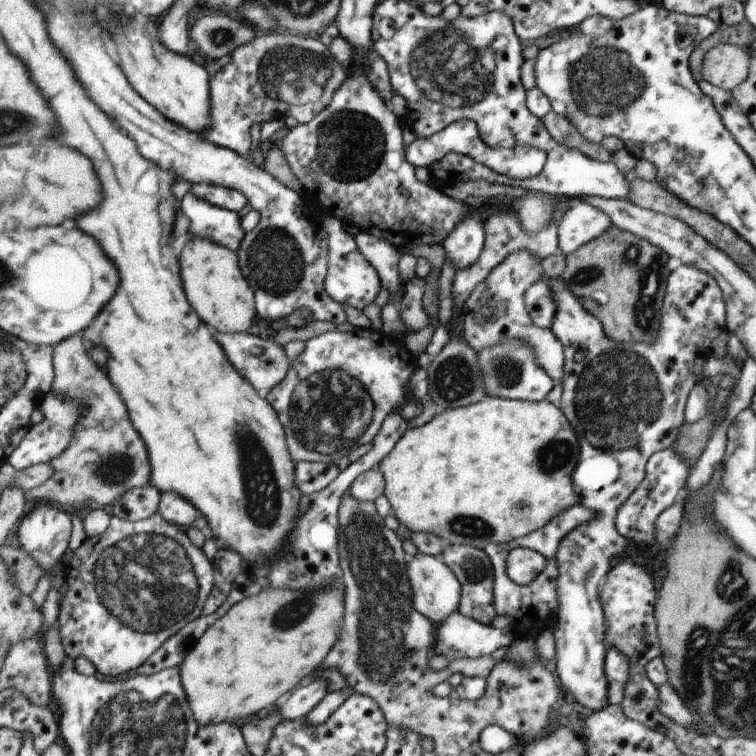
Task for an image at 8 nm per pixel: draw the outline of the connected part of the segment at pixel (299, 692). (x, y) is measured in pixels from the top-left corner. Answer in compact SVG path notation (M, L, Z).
M315 679L299 684L293 691L281 696L275 704L283 720L297 720L306 717L331 690L329 680Z

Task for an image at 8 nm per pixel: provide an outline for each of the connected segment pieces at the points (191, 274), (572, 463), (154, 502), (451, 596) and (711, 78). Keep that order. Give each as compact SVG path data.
M191 235L187 242L189 244L181 256L185 292L193 308L197 308L201 320L219 332L254 331L257 320L256 292L241 270L238 252L201 236Z
M485 395L475 404L439 411L439 414L435 414L427 424L423 424L419 428L405 430L403 436L395 442L393 450L379 462L376 468L381 472L381 476L384 477L384 496L390 504L391 513L407 530L435 534L444 543L469 544L469 546L483 551L487 543L505 543L506 541L527 536L536 530L541 530L559 512L579 505L581 496L577 496L576 490L572 486L572 472L576 468L579 456L580 444L575 430L568 423L563 411L548 402L548 400L527 402Z
M153 484L129 490L113 504L113 515L130 521L149 518L160 512L161 494Z
M417 551L413 555L413 560L409 560L407 573L413 592L413 608L416 608L421 616L429 618L436 625L441 620L449 618L457 610L460 584L453 572L445 566L445 563L438 556L426 555Z
M718 43L703 56L702 79L726 91L739 87L747 78L747 52L743 47Z

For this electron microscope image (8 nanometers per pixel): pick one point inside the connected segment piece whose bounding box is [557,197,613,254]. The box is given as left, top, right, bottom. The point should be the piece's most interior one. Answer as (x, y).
(581, 223)

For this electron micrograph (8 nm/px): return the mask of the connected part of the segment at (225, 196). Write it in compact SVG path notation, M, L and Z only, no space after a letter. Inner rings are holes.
M195 183L192 184L190 191L224 209L232 210L233 212L241 212L247 204L250 204L248 196L241 190L217 186L215 184Z

